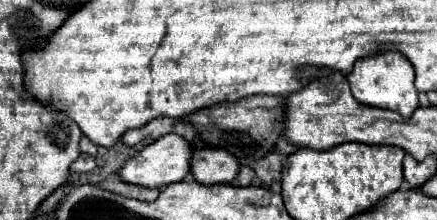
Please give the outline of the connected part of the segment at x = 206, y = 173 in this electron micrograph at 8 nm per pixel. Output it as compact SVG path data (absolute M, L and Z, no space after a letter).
M195 149L191 173L205 185L231 183L239 175L239 161L225 149Z

